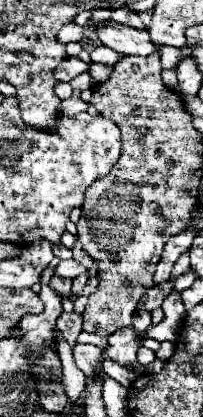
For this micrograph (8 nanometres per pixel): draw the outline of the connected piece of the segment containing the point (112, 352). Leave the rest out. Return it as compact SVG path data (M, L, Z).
M132 327L120 329L112 335L108 335L108 345L104 349L106 357L110 357L112 361L120 363L122 367L134 371L136 367L136 351L140 347L140 343L136 341L140 335L136 335L136 331Z

